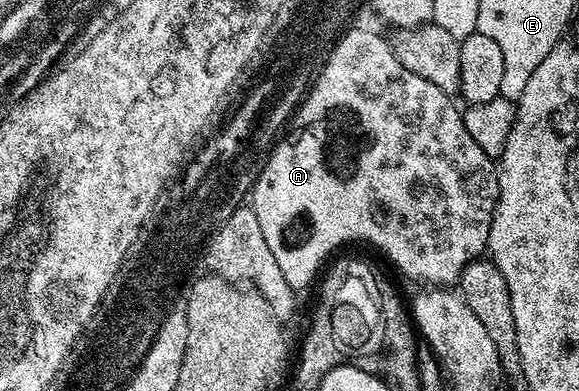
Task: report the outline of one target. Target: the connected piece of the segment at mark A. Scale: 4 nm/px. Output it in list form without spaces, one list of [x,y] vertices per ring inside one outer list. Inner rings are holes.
[[[369,27],[350,28],[340,38],[335,55],[329,61],[328,69],[323,74],[316,76],[313,86],[317,93],[309,97],[309,105],[301,109],[301,117],[297,117],[297,125],[301,129],[293,129],[293,137],[277,149],[277,157],[269,161],[269,169],[265,169],[261,176],[261,182],[254,185],[251,190],[251,208],[255,211],[255,219],[259,219],[259,228],[263,231],[263,239],[267,241],[267,247],[271,247],[271,255],[275,255],[275,263],[279,263],[279,271],[283,271],[283,279],[289,281],[289,285],[295,291],[302,291],[309,285],[305,277],[313,277],[320,267],[321,261],[330,260],[329,252],[345,245],[348,241],[366,241],[374,245],[379,252],[385,253],[385,257],[405,277],[413,281],[422,281],[425,287],[453,287],[461,280],[461,272],[472,261],[478,260],[488,250],[489,232],[493,216],[497,210],[497,200],[501,192],[497,182],[498,166],[494,158],[488,157],[483,147],[474,145],[471,135],[467,135],[467,127],[463,120],[462,110],[457,110],[454,98],[445,93],[434,83],[429,83],[426,78],[415,75],[409,71],[406,62],[395,52],[394,46],[384,41],[377,33],[372,33]],[[292,217],[305,217],[305,225],[309,228],[309,234],[305,241],[298,245],[288,245],[285,242],[285,232],[288,231],[289,221]]]

